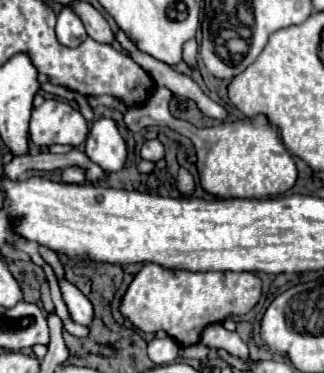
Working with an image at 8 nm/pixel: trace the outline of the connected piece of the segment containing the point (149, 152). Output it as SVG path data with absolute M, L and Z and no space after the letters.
M155 139L155 141L147 141L143 147L141 147L141 157L151 161L151 163L157 163L159 159L165 157L165 149L163 145Z

